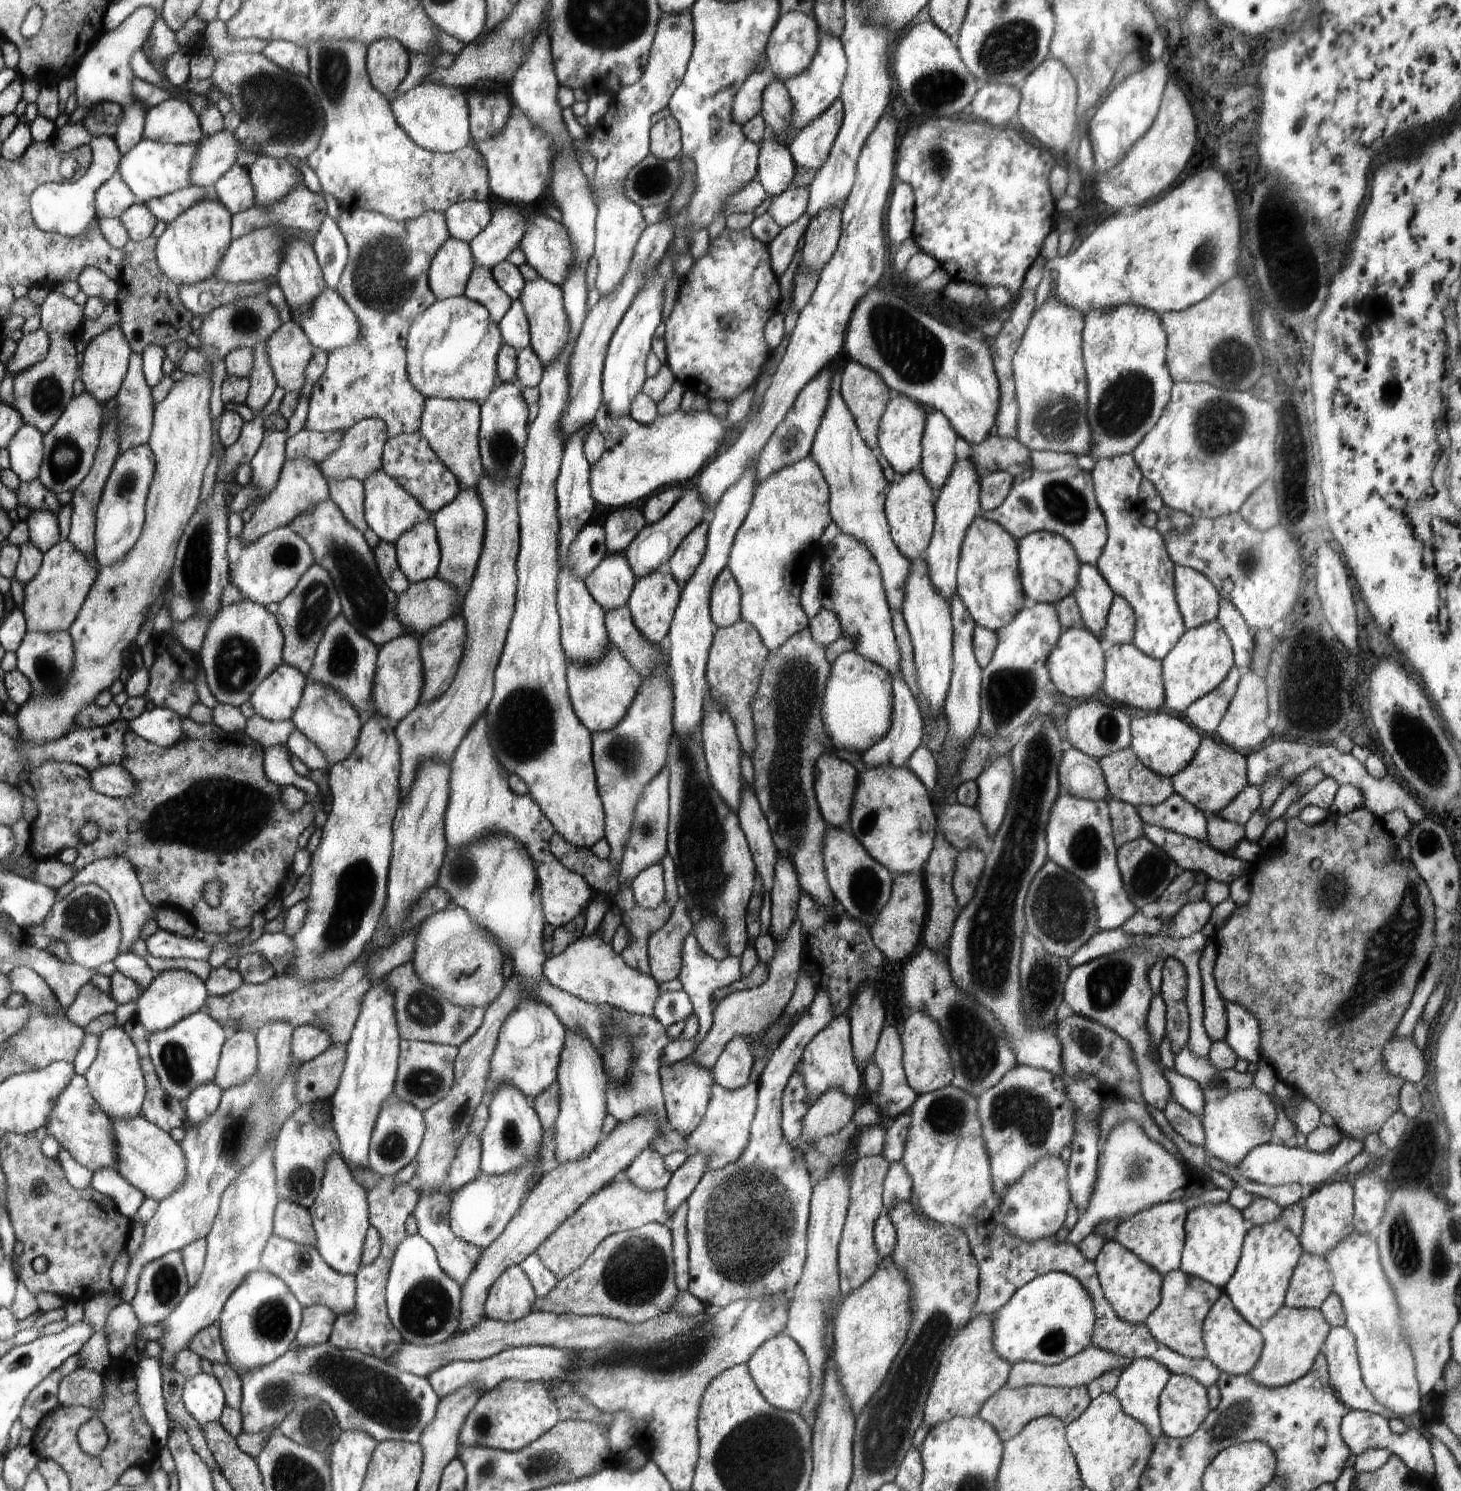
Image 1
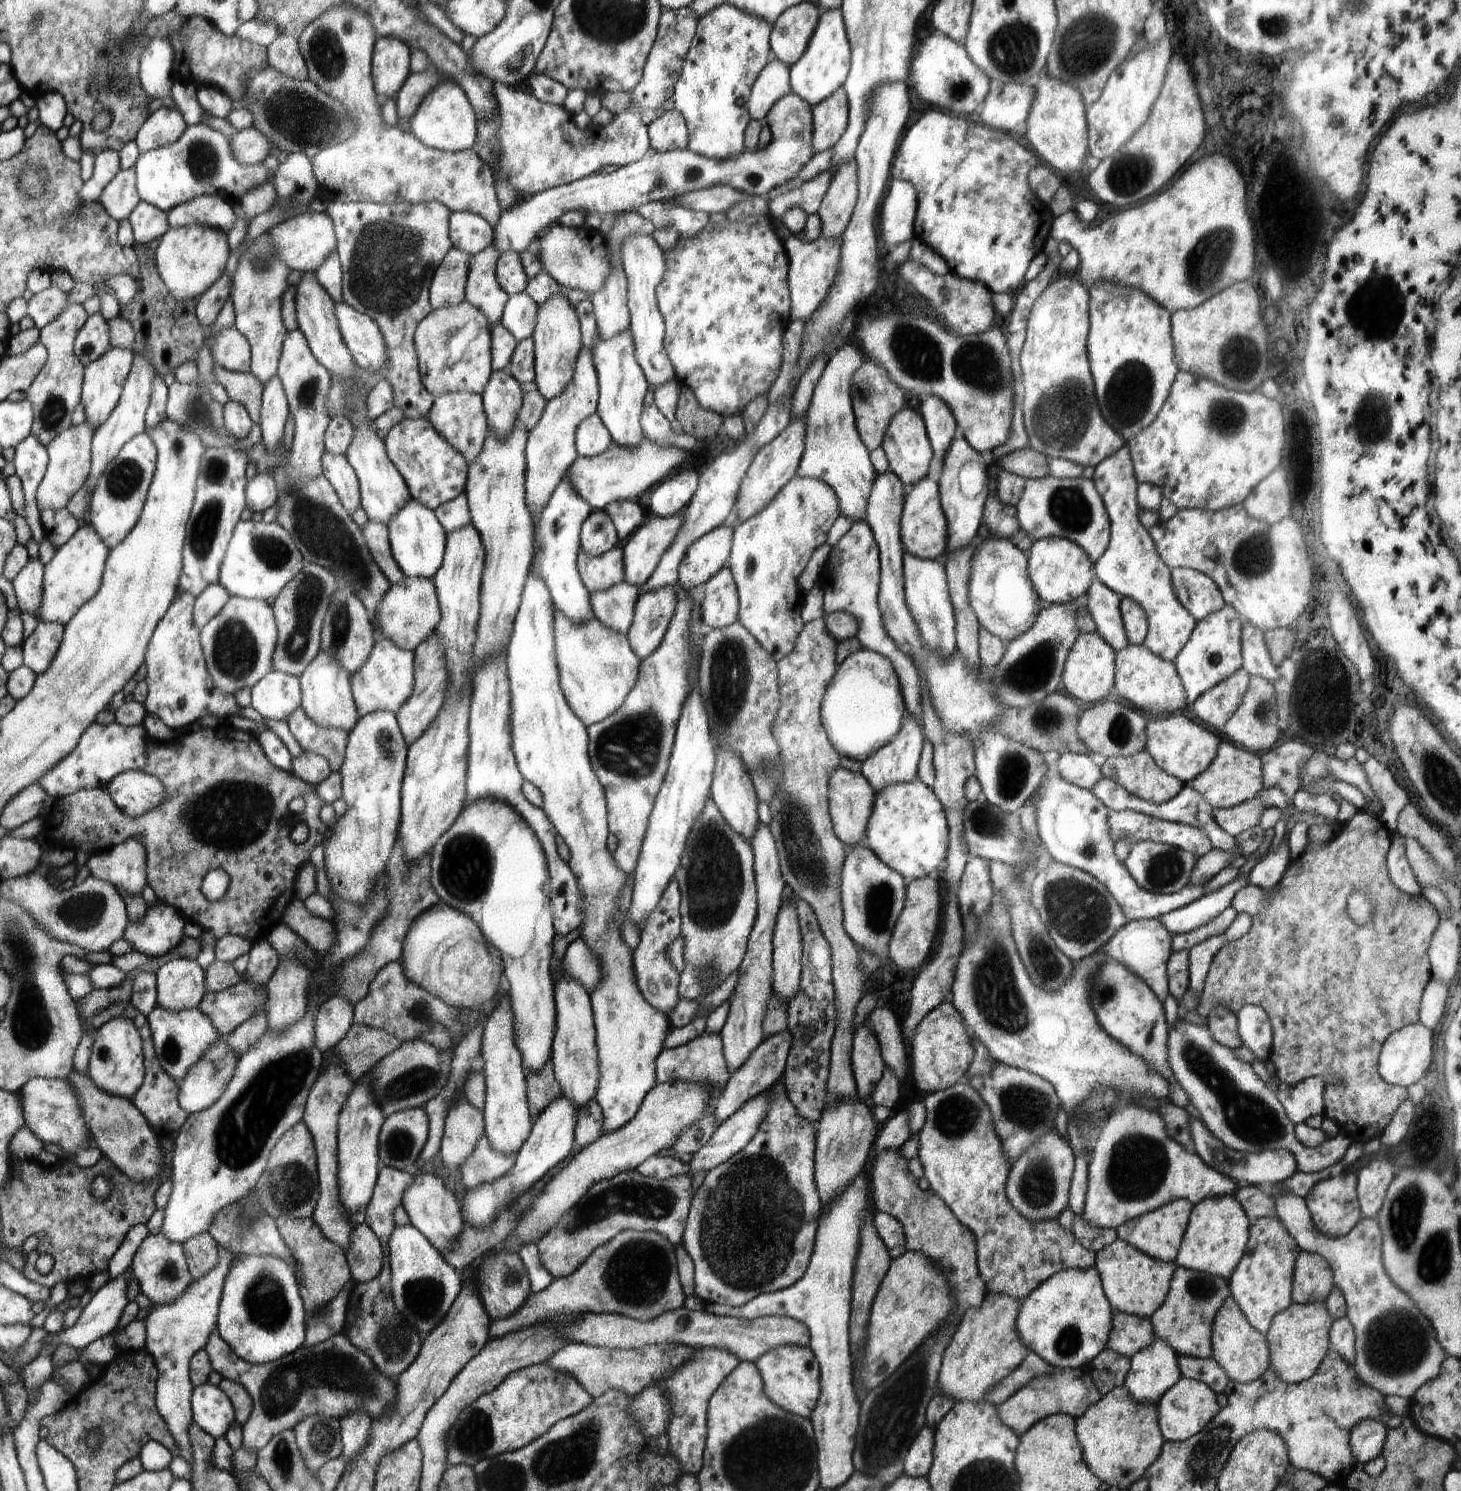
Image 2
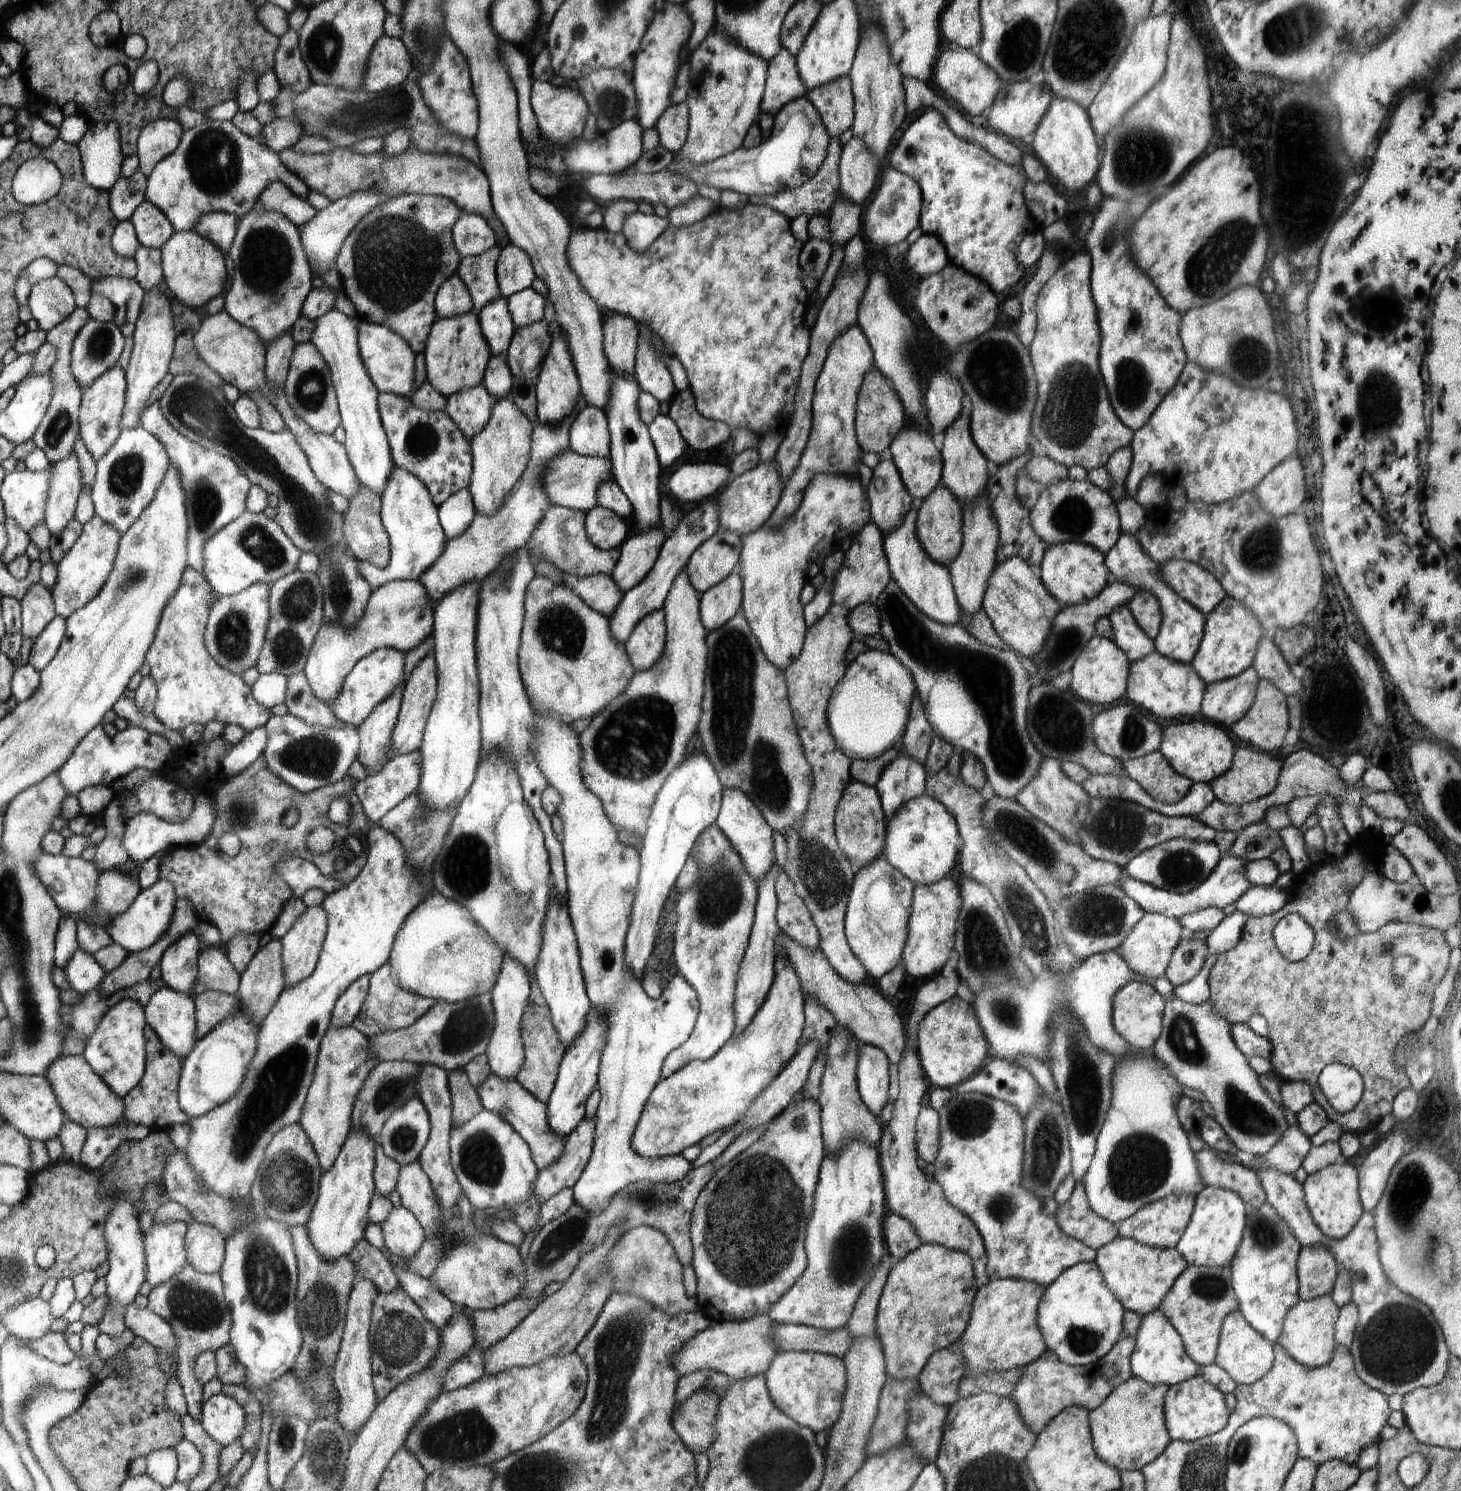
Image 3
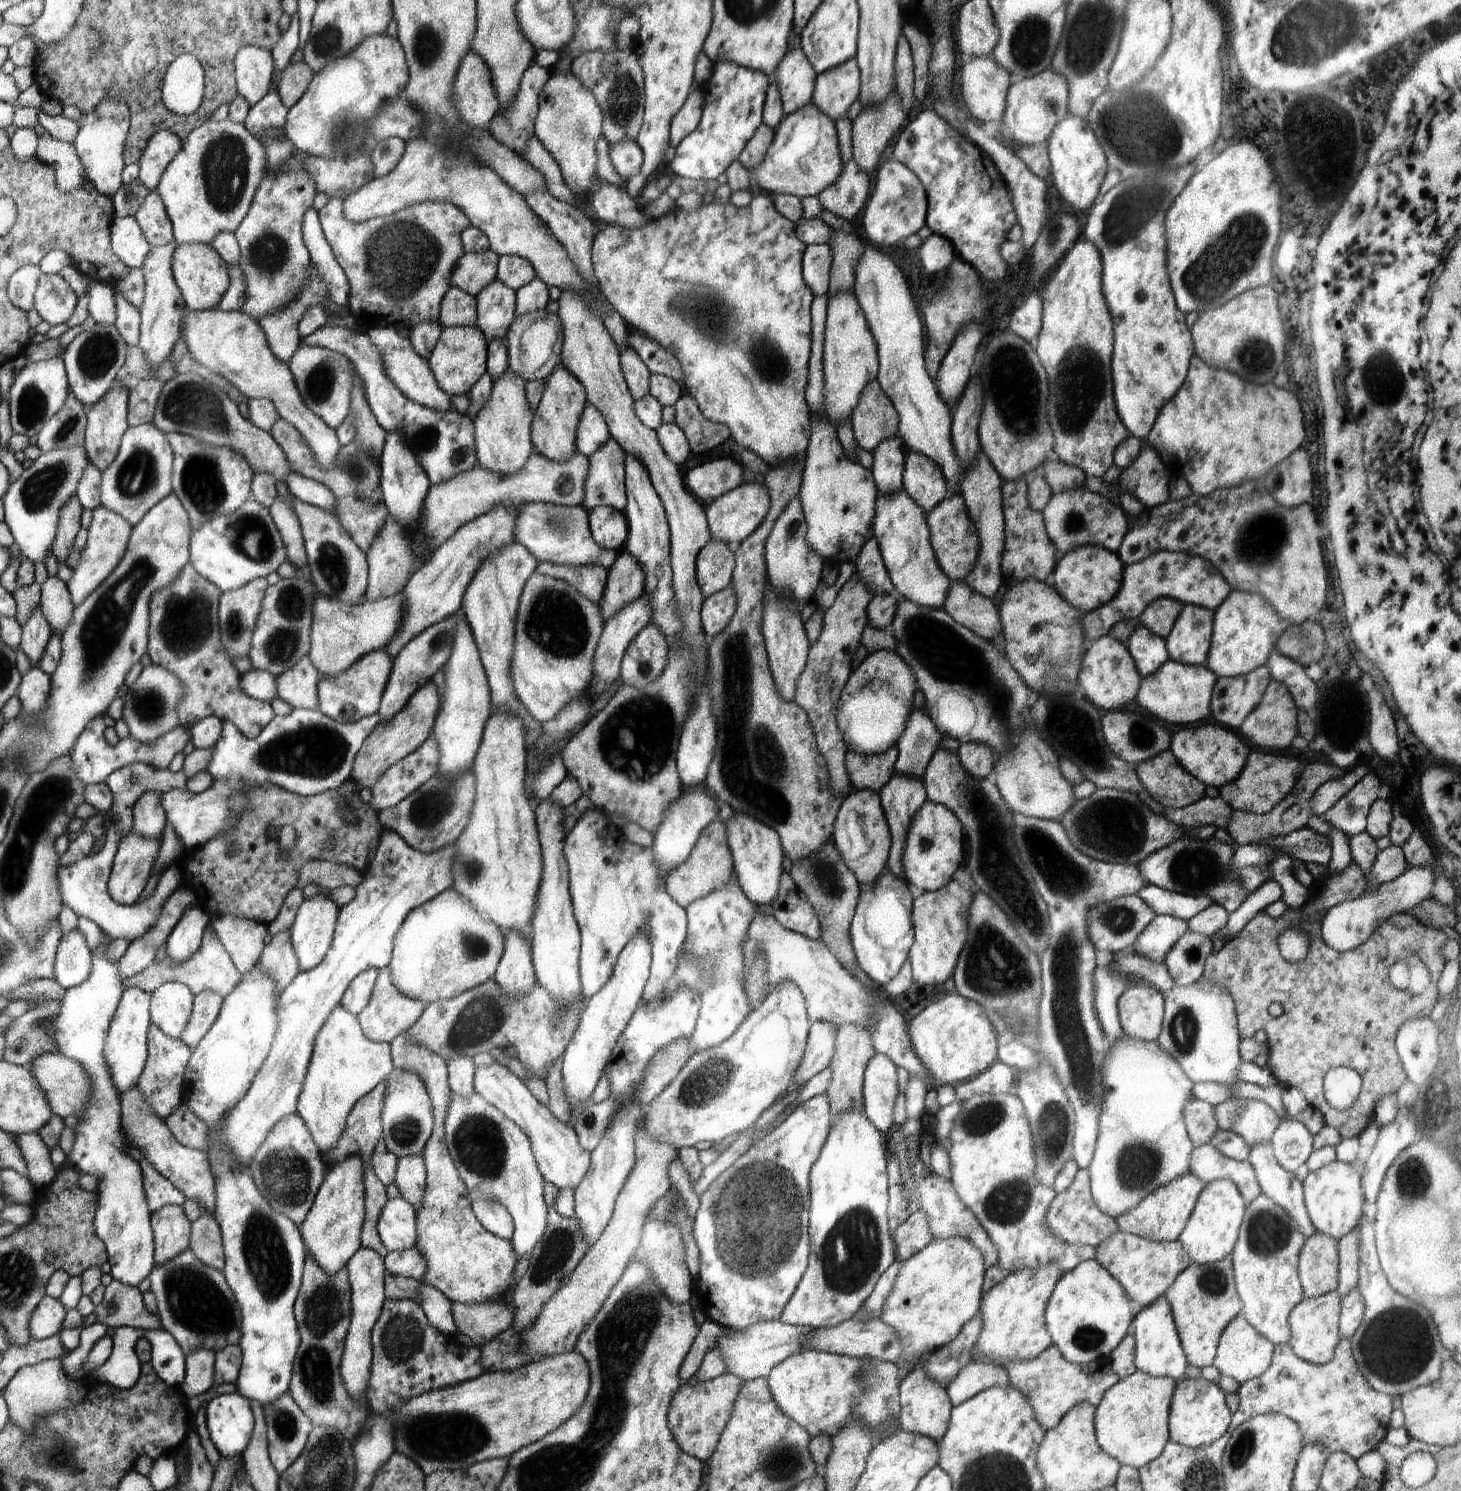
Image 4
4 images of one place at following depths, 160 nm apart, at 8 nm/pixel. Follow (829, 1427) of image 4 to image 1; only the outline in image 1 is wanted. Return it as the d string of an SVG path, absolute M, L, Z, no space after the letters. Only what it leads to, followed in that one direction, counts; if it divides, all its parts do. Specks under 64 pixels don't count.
M778 1334L766 1343L762 1343L747 1365L750 1376L762 1396L776 1408L799 1411L812 1395L812 1373L808 1357L801 1345L787 1334Z

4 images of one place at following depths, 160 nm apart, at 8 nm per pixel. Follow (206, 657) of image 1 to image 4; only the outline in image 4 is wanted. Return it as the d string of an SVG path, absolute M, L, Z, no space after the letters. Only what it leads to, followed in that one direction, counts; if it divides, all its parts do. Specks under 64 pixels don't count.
M264 577L255 579L237 591L226 591L221 596L221 644L234 660L249 656L252 634L268 586Z

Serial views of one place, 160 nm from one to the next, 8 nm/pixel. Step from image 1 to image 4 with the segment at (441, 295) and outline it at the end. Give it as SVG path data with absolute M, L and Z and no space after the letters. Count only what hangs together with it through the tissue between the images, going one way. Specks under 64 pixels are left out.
M452 286L441 304L439 323L443 327L477 325L477 298Z

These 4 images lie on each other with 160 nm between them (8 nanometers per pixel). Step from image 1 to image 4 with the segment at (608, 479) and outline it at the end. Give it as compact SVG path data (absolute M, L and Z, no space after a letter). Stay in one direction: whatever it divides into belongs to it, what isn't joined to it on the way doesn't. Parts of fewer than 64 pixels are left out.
M534 450L530 456L525 468L521 472L512 476L500 476L500 474L490 472L486 468L476 466L468 472L462 472L454 478L450 478L438 485L432 485L428 498L425 500L425 516L423 517L423 526L410 532L395 524L389 516L381 534L373 544L372 550L368 553L369 562L369 586L366 598L370 601L387 598L397 595L404 591L406 584L413 577L413 573L418 571L430 556L430 552L442 547L446 540L451 539L463 526L472 520L478 519L478 516L486 515L493 507L512 506L520 508L527 503L548 503L552 505L562 505L566 507L576 507L585 502L585 484L589 475L589 458L575 453L570 460L566 462L552 461Z

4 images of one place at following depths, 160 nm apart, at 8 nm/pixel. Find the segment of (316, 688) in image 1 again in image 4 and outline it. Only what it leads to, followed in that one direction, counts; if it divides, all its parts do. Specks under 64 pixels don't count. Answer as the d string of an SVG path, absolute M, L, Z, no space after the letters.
M403 591L379 600L365 598L356 605L318 595L313 608L312 647L307 656L312 666L322 677L336 677L370 652L388 647L402 627L405 602Z

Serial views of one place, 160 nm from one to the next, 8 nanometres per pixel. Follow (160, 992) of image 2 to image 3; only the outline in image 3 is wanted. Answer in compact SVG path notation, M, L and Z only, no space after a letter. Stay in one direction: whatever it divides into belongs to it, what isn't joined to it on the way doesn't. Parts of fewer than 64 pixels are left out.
M195 932L186 934L184 938L178 938L159 961L163 985L193 996L200 955L200 944Z

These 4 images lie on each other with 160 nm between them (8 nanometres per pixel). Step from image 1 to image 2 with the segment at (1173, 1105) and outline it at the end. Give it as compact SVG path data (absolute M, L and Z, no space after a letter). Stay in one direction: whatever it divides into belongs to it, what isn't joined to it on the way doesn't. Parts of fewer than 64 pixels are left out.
M1191 1116L1190 1120L1190 1134L1194 1146L1191 1150L1196 1152L1208 1166L1229 1176L1235 1182L1245 1182L1248 1185L1257 1185L1259 1187L1278 1185L1290 1178L1298 1170L1295 1156L1289 1150L1267 1150L1257 1153L1243 1153L1230 1150L1213 1136L1200 1117L1194 1118Z

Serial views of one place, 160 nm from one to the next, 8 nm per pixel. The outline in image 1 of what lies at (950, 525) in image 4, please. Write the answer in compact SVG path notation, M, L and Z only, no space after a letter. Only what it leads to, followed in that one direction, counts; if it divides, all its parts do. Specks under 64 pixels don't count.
M916 469L897 476L887 487L885 514L889 529L894 544L910 562L921 558L930 544L935 521L933 505L935 496L921 471Z

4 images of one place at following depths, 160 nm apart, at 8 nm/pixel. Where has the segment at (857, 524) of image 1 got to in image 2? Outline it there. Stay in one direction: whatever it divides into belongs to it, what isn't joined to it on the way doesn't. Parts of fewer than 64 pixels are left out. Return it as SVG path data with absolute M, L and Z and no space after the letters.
M858 342L844 343L826 363L821 380L814 387L813 396L805 414L806 436L804 456L797 475L820 479L837 493L841 516L864 521L867 500L878 474L872 466L869 450L857 431L850 396L850 383L856 369L866 360Z

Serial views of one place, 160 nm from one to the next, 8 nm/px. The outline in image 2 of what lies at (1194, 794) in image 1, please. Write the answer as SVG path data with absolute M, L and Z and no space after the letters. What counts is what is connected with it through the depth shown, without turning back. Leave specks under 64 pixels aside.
M1221 742L1212 764L1188 784L1200 792L1212 808L1227 809L1256 797L1266 786L1260 756L1252 751Z

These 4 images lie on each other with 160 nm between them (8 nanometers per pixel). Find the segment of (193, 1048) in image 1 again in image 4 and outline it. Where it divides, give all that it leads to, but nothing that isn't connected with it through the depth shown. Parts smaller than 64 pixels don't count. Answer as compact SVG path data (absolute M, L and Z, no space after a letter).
M171 981L152 995L153 1026L174 1040L181 1040L193 1018L196 995L186 984Z

